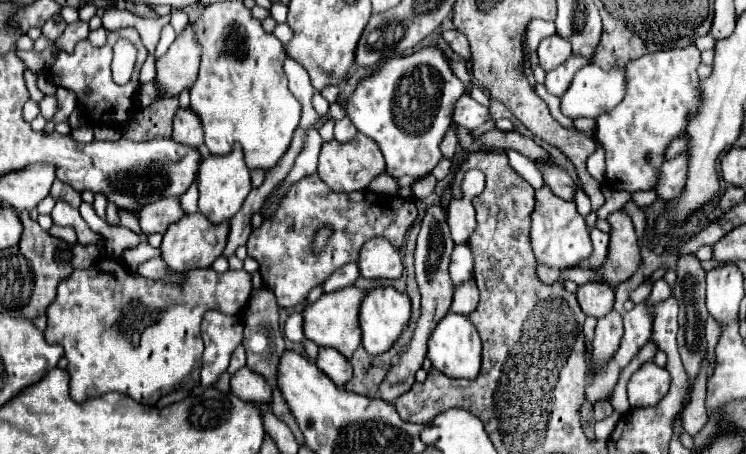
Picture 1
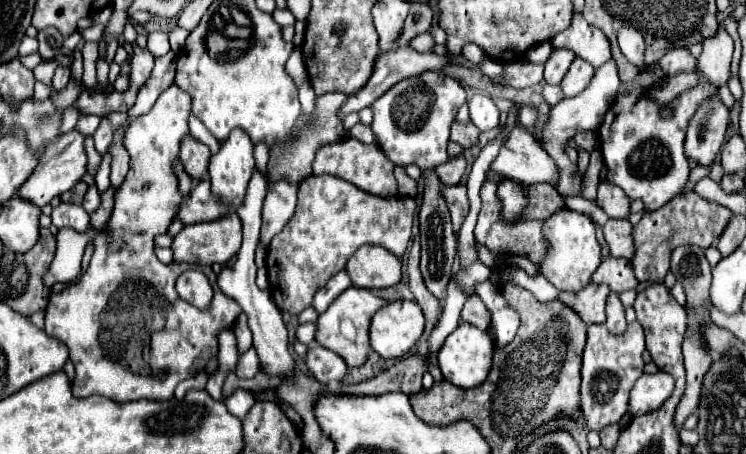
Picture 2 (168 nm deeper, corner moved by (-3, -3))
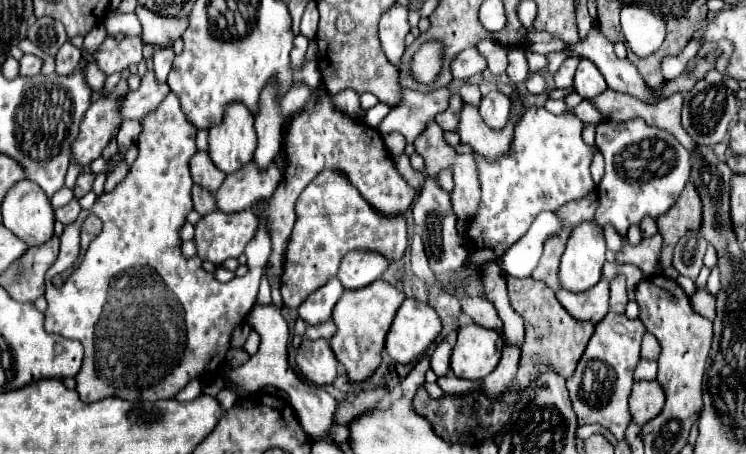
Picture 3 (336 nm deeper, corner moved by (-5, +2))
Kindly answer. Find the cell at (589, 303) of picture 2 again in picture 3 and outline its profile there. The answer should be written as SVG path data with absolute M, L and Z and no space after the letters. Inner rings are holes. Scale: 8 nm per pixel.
M602 278L596 286L578 294L560 288L556 290L556 298L576 320L590 320L592 324L598 324L608 314L608 280Z

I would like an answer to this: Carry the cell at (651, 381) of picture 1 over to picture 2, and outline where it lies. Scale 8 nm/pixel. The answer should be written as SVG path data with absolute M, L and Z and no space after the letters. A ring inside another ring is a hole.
M662 371L654 375L644 373L630 391L630 413L636 417L654 411L670 397L672 389L674 389L672 375L666 375Z

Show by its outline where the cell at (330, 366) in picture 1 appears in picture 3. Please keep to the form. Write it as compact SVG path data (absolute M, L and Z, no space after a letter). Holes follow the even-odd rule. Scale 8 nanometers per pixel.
M304 340L298 348L296 364L304 378L316 386L332 384L338 376L338 360L328 340Z

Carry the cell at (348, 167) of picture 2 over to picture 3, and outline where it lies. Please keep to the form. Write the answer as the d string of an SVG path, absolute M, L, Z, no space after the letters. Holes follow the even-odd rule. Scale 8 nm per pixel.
M322 90L322 96L318 100L306 102L302 110L290 116L286 126L284 178L276 188L276 192L272 194L272 198L268 200L268 204L264 204L262 208L262 212L268 216L270 230L272 230L272 256L266 264L266 274L268 278L276 278L276 282L282 272L286 242L296 222L294 204L300 192L312 182L312 178L316 178L316 174L320 174L320 170L326 168L340 170L342 174L346 174L348 180L358 188L362 198L366 198L368 204L372 204L376 210L388 216L408 210L416 196L416 190L396 170L396 164L382 142L382 134L372 126L364 122L356 122L344 116L342 112L334 110L328 94Z

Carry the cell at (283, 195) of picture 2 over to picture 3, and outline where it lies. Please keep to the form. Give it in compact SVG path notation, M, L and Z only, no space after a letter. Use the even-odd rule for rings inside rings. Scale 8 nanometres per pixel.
M172 92L152 114L146 114L140 120L140 126L142 132L136 140L138 158L130 166L128 176L112 192L102 194L90 210L82 210L78 220L70 224L80 226L88 214L96 214L104 224L102 232L88 246L82 264L60 288L46 280L48 310L44 328L64 338L78 340L84 346L84 362L76 374L76 392L82 402L96 402L106 396L118 396L132 402L142 398L174 398L190 378L204 378L218 372L226 362L224 354L230 348L230 334L250 312L258 294L260 276L272 254L268 220L260 210L260 204L266 200L256 200L250 210L256 214L260 226L256 238L246 246L246 252L250 252L246 276L220 284L214 274L202 268L200 258L182 258L178 228L186 222L186 214L192 210L190 188L194 182L190 178L188 160L196 152L196 126L188 122L180 100Z

